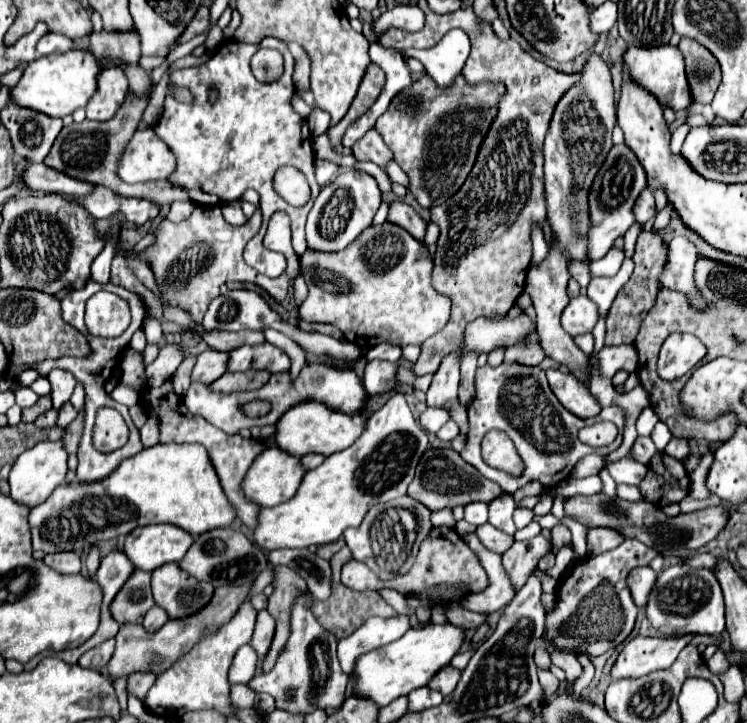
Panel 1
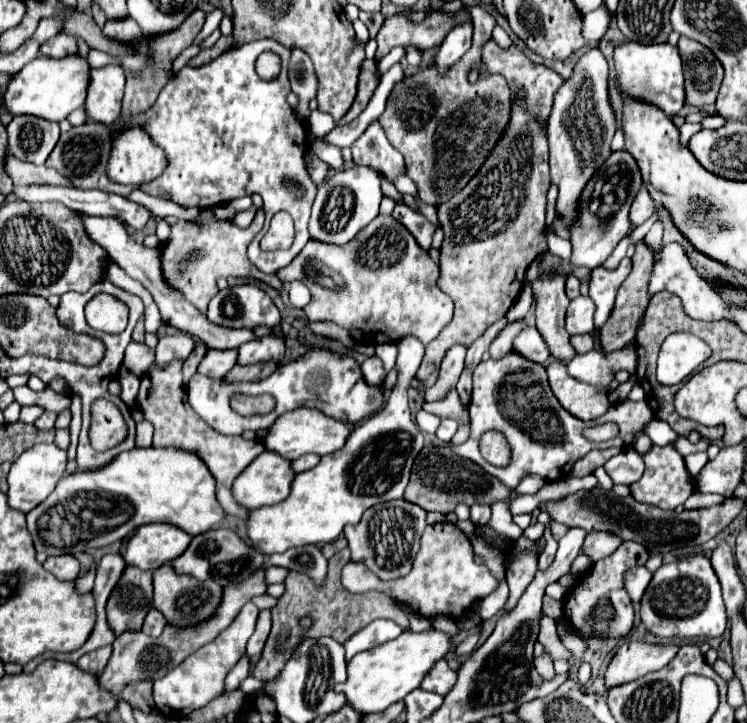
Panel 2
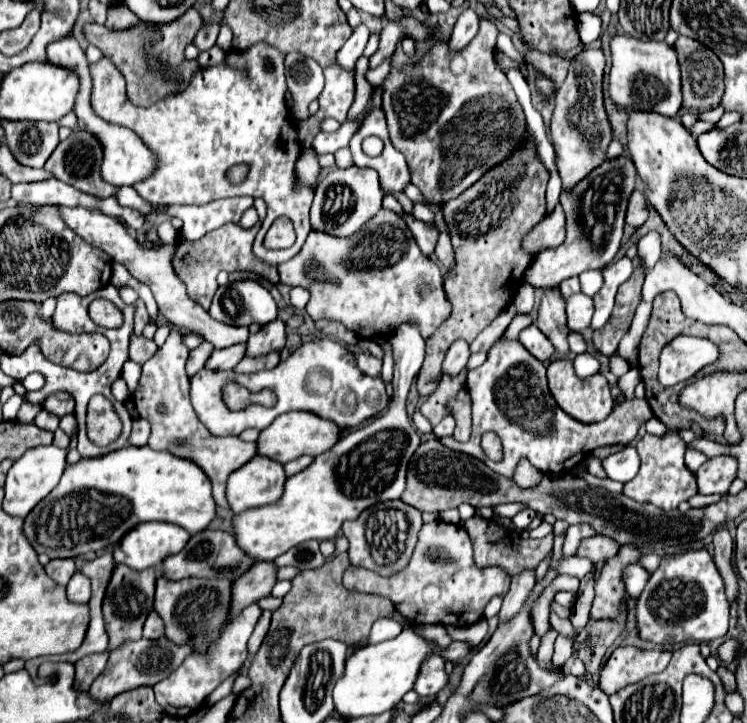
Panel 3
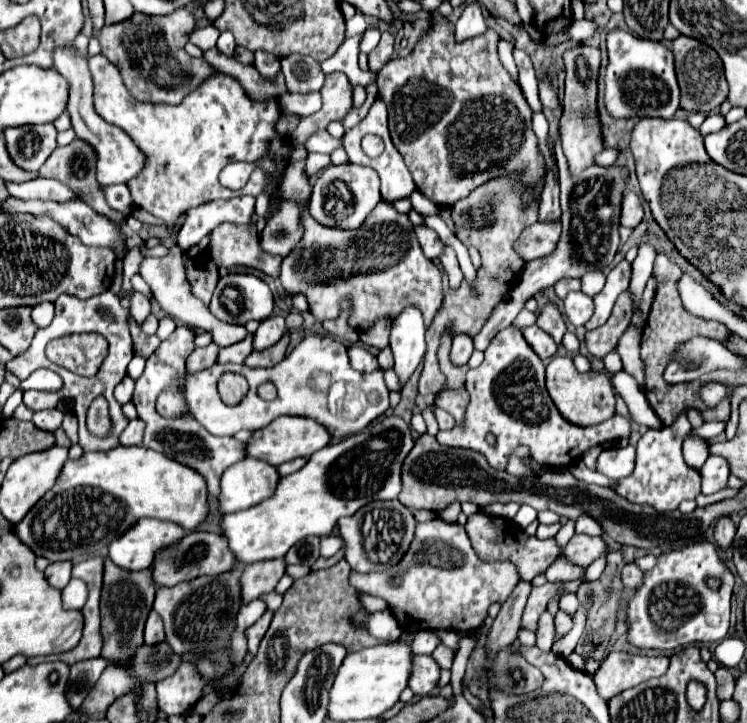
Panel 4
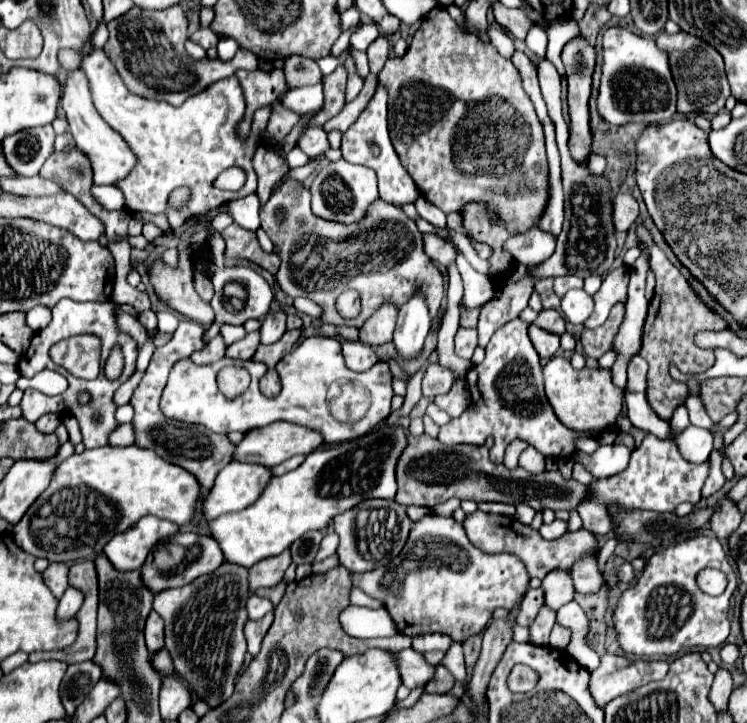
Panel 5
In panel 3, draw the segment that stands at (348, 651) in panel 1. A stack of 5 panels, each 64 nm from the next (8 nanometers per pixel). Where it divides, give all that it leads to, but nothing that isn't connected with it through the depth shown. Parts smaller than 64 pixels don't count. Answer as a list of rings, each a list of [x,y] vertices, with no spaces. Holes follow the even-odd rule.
[[[378,618],[370,632],[370,644],[384,642],[390,638],[396,638],[403,630],[403,627],[392,618]]]

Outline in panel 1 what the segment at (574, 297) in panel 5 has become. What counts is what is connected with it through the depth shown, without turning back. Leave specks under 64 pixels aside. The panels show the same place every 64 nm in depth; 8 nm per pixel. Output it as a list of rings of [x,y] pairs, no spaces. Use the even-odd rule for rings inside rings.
[[[584,294],[572,298],[570,304],[566,306],[564,314],[562,314],[562,328],[570,336],[592,332],[596,322],[598,322],[596,304],[588,296],[584,296]]]

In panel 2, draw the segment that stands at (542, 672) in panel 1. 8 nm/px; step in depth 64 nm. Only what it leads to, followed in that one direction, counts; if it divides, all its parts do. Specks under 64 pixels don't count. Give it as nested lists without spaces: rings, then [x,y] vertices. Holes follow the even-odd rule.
[[[544,652],[542,656],[538,656],[534,660],[534,664],[536,664],[536,670],[540,672],[540,676],[544,676],[544,680],[552,680],[552,676],[556,676],[556,672],[552,668],[552,658],[550,658],[548,652]]]

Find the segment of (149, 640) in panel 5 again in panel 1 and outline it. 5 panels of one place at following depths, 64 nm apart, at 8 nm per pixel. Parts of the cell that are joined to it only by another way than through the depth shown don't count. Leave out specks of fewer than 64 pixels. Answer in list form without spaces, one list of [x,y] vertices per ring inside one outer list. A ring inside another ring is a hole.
[[[154,606],[154,608],[144,616],[144,628],[146,628],[148,632],[160,630],[166,622],[168,622],[168,616],[166,616],[166,612],[164,612],[162,608],[158,608],[158,606]]]

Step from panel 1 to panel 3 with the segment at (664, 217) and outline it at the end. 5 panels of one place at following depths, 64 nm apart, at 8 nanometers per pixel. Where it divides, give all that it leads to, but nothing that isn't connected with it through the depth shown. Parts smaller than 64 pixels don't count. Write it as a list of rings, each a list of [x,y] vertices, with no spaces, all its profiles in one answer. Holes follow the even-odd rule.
[[[648,232],[640,242],[638,242],[638,260],[644,268],[644,272],[650,272],[654,264],[658,262],[662,254],[660,248],[660,234],[658,232]]]

